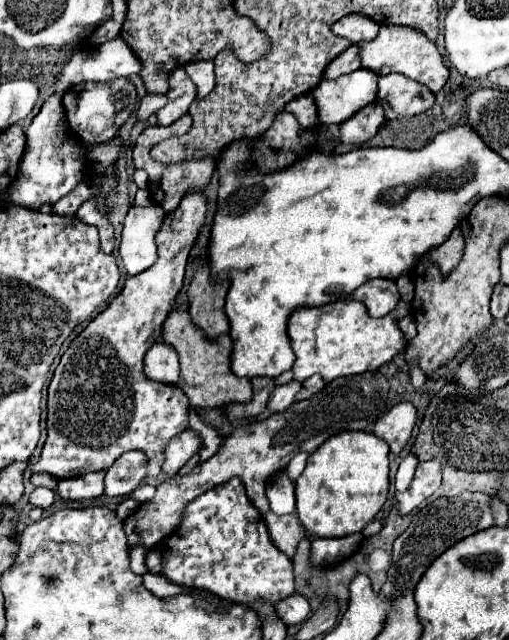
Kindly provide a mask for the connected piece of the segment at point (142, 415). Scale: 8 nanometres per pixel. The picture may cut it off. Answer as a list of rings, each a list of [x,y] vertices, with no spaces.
[[[187,193],[179,207],[165,215],[165,221],[157,233],[159,259],[147,271],[129,277],[123,291],[101,311],[69,345],[61,357],[55,375],[49,383],[47,399],[47,441],[41,457],[31,465],[33,473],[49,473],[55,479],[69,479],[91,471],[107,471],[117,457],[125,451],[141,449],[151,459],[151,477],[161,475],[161,463],[165,461],[165,447],[171,437],[189,429],[189,399],[177,385],[165,385],[149,379],[143,373],[143,357],[147,349],[161,335],[161,325],[169,315],[179,289],[183,287],[183,275],[189,251],[205,221],[205,197],[201,193]]]

